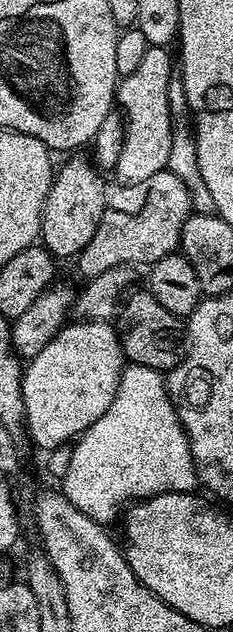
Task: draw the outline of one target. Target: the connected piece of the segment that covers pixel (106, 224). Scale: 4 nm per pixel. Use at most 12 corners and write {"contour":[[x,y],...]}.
{"contour":[[165,168],[108,199],[81,279],[180,245],[190,192]]}

